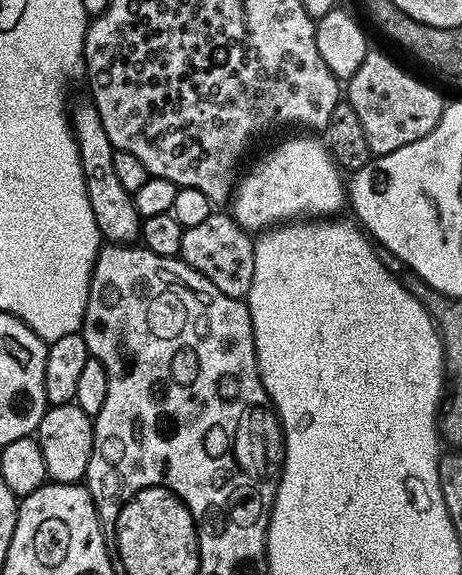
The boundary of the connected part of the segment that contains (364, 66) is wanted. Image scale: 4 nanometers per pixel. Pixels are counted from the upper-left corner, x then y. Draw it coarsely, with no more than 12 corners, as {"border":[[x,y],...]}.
{"border":[[383,52],[345,84],[369,150],[425,138],[445,100]]}

